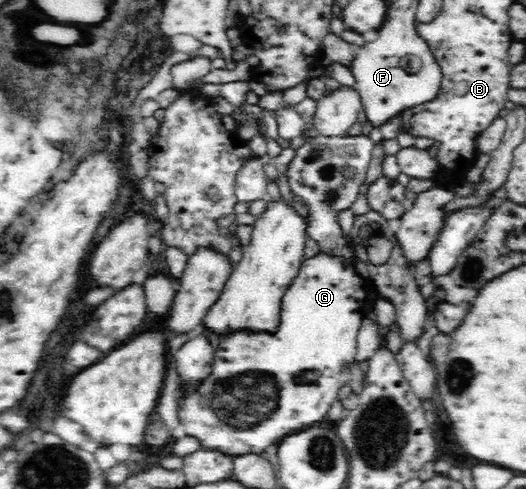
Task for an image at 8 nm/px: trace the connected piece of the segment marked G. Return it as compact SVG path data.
M320 251L305 259L283 298L286 303L290 301L290 307L294 307L298 323L290 327L286 319L280 319L280 325L274 333L248 331L248 328L224 330L218 339L218 350L215 351L216 357L210 375L196 385L181 387L177 416L186 431L185 436L197 439L204 451L221 453L230 458L250 453L260 455L266 451L268 445L277 444L294 431L310 428L314 423L326 419L332 403L338 399L340 387L345 384L340 383L340 371L357 361L356 335L360 329L360 321L365 316L367 295L367 279L344 256L334 257Z

